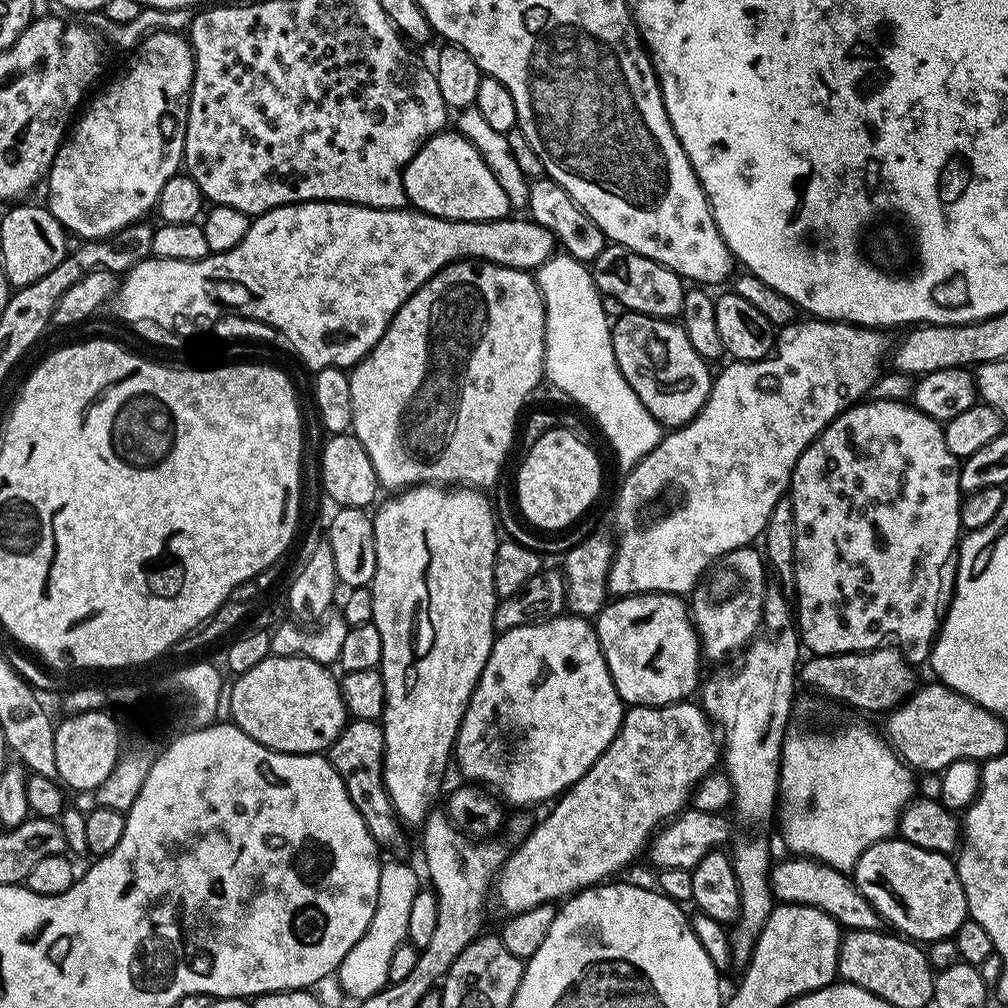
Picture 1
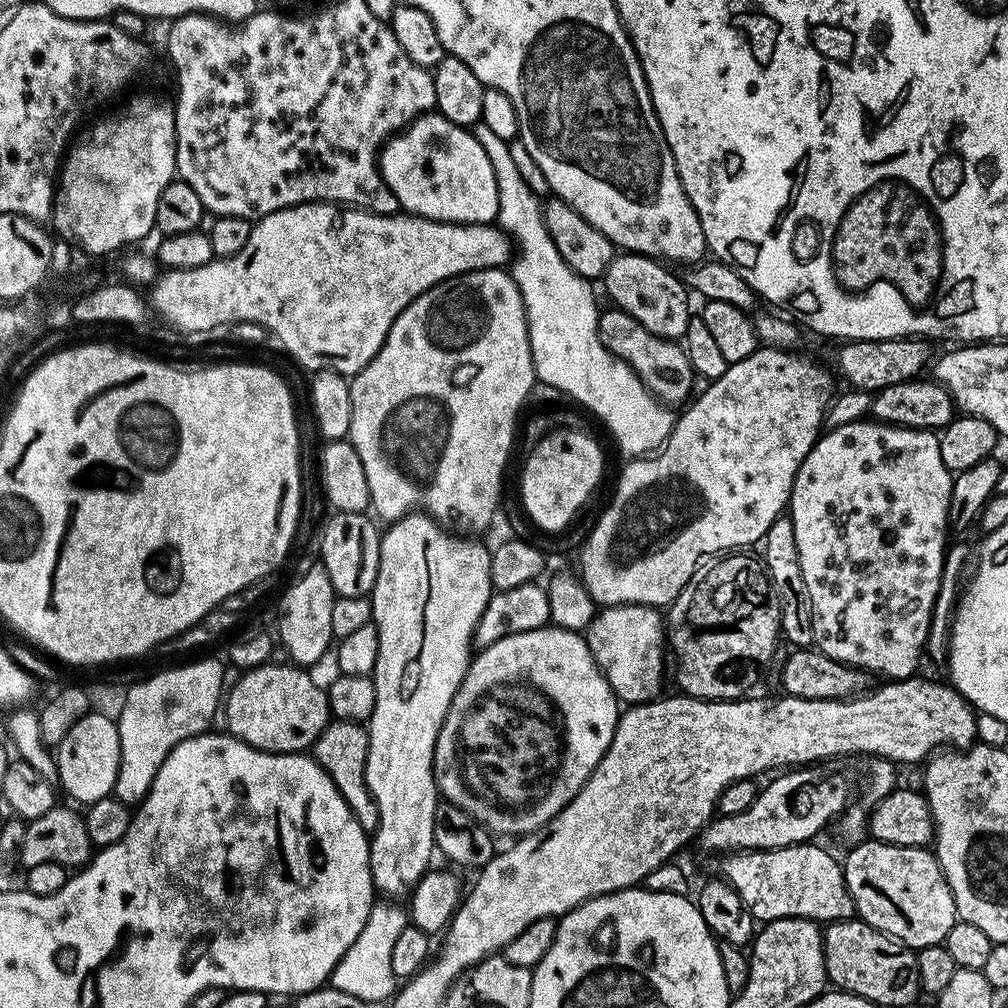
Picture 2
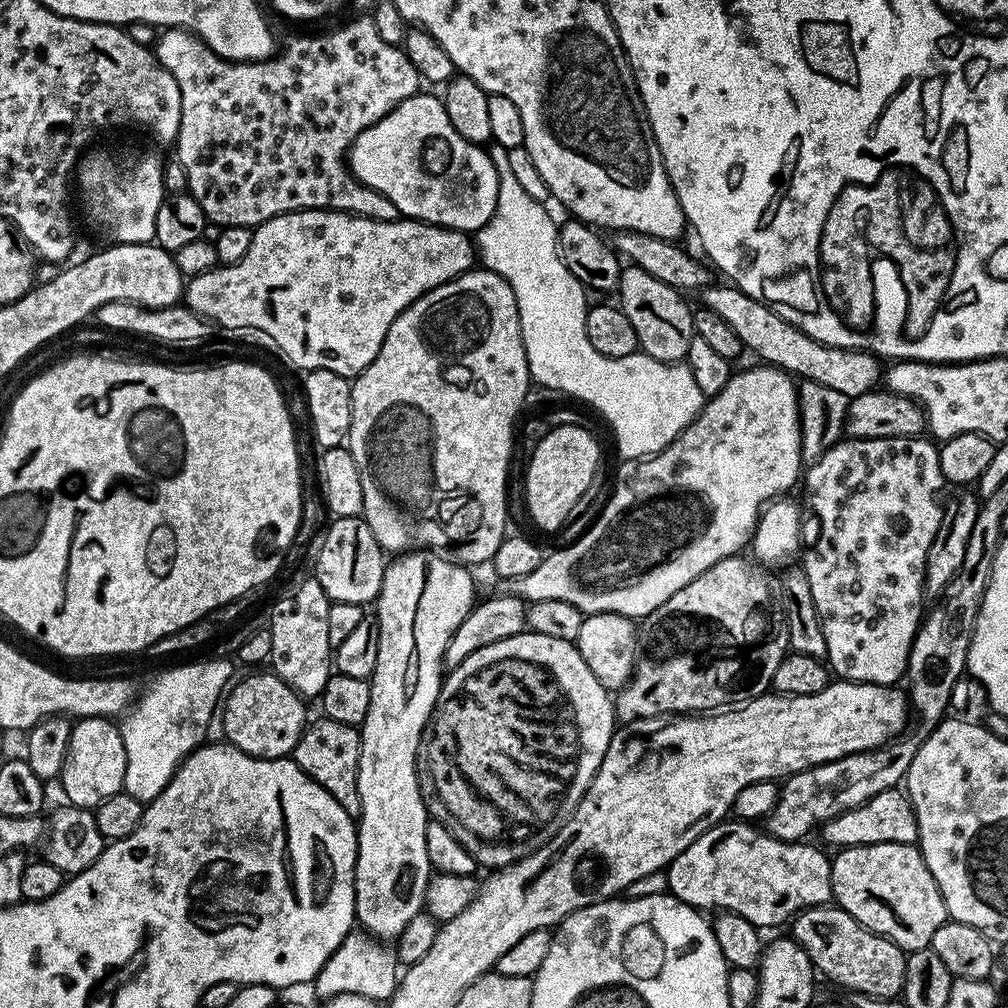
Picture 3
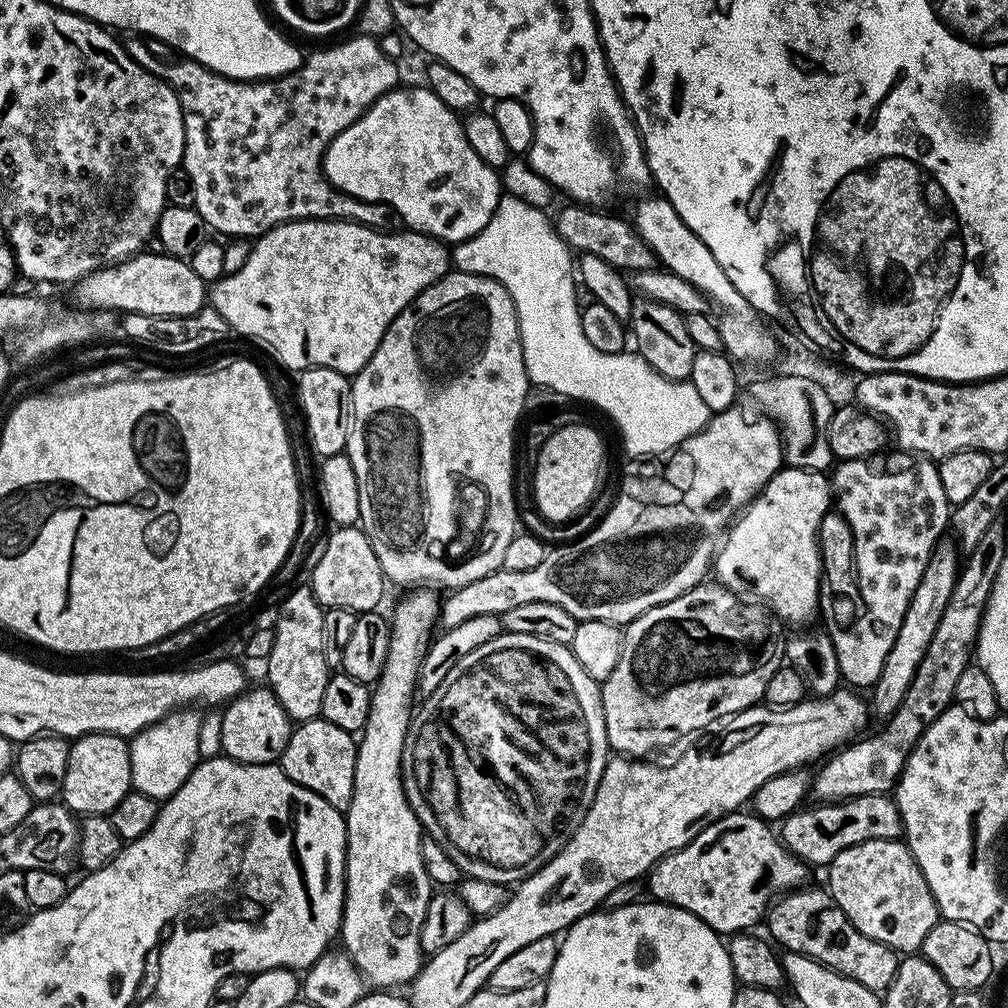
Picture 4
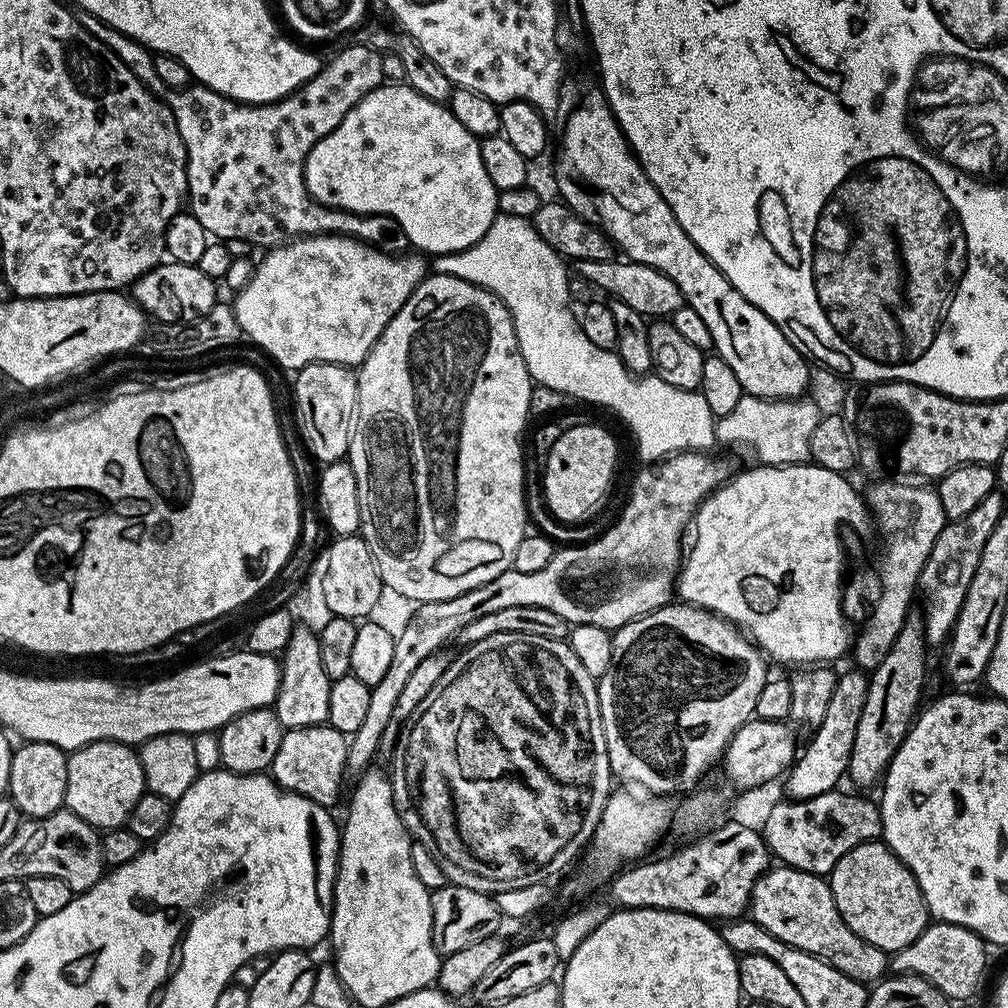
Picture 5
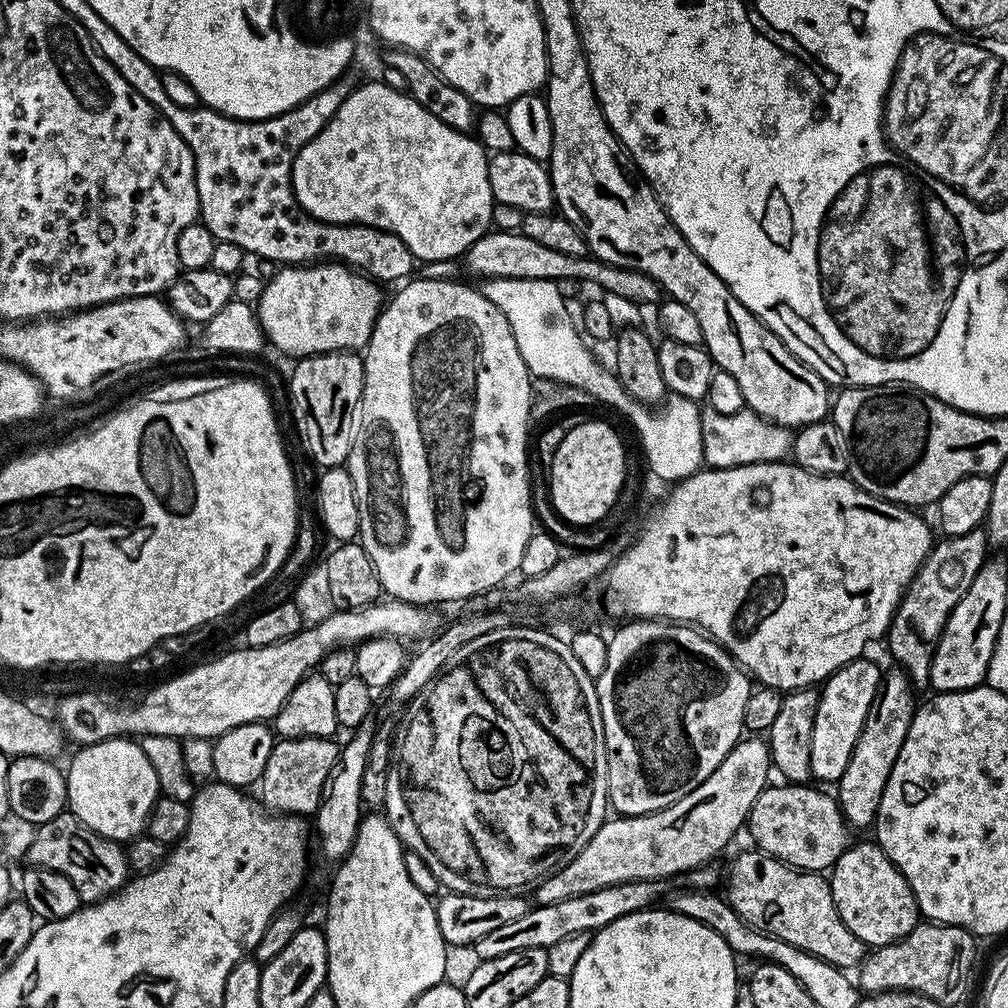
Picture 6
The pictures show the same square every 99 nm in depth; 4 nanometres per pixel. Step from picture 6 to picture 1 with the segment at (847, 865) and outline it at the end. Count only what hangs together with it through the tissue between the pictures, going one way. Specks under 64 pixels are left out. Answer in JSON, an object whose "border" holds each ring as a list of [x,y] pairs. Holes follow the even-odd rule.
{"border":[[[899,838],[880,840],[858,858],[854,879],[881,921],[913,942],[955,937],[958,926],[969,919],[966,894],[951,855],[922,850]]]}

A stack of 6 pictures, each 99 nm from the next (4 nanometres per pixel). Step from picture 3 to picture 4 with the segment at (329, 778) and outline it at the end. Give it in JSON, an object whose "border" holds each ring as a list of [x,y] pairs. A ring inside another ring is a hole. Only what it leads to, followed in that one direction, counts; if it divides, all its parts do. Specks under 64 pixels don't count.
{"border":[[[323,718],[302,720],[293,727],[290,738],[286,742],[286,750],[280,755],[278,763],[286,778],[326,798],[326,802],[330,802],[330,806],[334,806],[339,812],[347,813],[350,802],[354,798],[357,747],[357,737],[353,733],[342,730],[342,726],[334,726],[334,722],[326,722]]]}

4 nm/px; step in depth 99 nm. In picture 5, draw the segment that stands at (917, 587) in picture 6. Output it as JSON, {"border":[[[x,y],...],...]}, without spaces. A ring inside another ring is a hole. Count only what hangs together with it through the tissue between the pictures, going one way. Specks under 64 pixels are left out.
{"border":[[[1000,490],[986,494],[986,498],[982,498],[974,510],[970,510],[970,514],[957,520],[948,520],[926,558],[926,566],[922,566],[918,592],[921,597],[924,595],[922,619],[924,639],[929,645],[943,645],[952,635],[962,602],[966,602],[966,590],[970,590],[970,578],[974,578],[974,570],[978,570],[978,558],[982,558],[986,538],[990,538],[994,526],[998,526],[998,518],[1002,518],[1006,510],[1003,495],[1005,493]]]}

